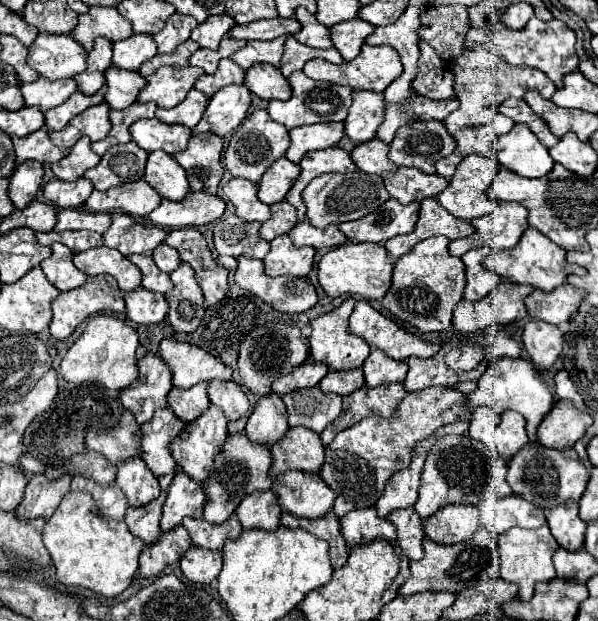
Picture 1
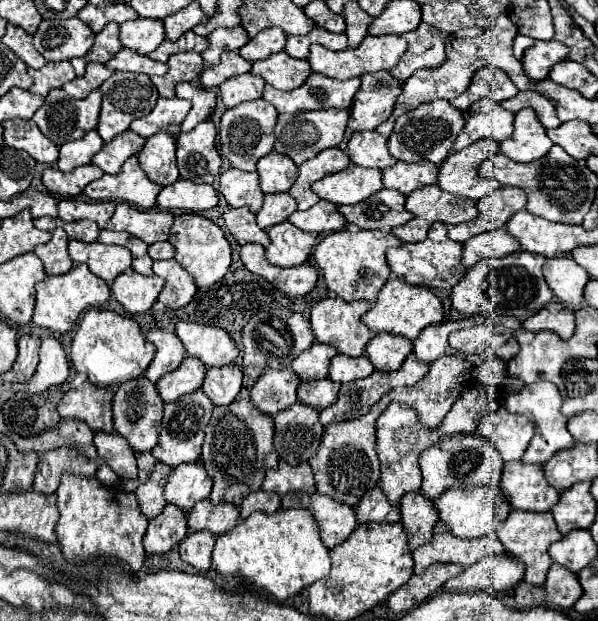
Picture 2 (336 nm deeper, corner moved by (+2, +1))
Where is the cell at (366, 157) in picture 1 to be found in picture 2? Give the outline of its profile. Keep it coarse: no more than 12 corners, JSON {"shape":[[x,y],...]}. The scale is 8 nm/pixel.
{"shape":[[378,131],[354,133],[346,153],[354,165],[386,169],[392,159]]}

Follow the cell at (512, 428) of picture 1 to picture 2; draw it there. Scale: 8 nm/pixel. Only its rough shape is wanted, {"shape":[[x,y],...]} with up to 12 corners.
{"shape":[[502,409],[478,433],[504,461],[518,461],[534,437],[524,415]]}

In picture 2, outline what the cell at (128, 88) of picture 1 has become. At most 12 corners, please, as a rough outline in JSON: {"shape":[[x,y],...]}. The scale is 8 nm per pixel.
{"shape":[[132,49],[118,51],[106,67],[164,75],[168,67]]}

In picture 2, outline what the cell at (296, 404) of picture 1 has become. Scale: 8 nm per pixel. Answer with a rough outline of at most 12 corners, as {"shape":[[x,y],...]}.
{"shape":[[300,381],[298,401],[326,409],[336,403],[340,383]]}

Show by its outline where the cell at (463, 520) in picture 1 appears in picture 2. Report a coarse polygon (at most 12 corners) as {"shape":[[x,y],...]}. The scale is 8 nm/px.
{"shape":[[498,487],[448,489],[438,517],[460,539],[496,531],[510,505]]}

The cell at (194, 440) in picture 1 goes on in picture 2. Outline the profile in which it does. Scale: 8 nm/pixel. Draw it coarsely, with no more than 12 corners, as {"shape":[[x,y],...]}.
{"shape":[[200,389],[164,407],[152,455],[200,461],[212,401]]}

